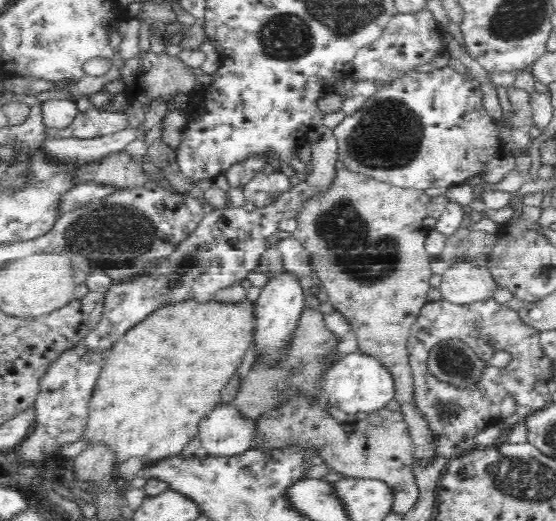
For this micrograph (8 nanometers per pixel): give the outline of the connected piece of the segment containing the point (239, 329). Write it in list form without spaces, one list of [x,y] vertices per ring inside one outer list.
[[[186,301],[186,303],[178,303],[174,307],[158,309],[153,316],[144,321],[142,325],[138,325],[136,329],[132,329],[122,341],[118,341],[113,345],[105,356],[106,362],[100,370],[98,381],[92,390],[90,399],[87,403],[87,418],[84,429],[81,433],[81,439],[94,448],[96,445],[102,445],[114,456],[115,465],[122,465],[128,459],[138,459],[143,463],[145,468],[168,460],[170,457],[178,456],[182,449],[186,449],[190,445],[190,441],[196,437],[198,433],[198,422],[212,409],[212,406],[220,399],[220,392],[224,389],[228,380],[234,375],[234,372],[240,367],[245,352],[250,343],[252,343],[252,329],[255,326],[255,317],[252,315],[252,303],[242,303],[242,305],[220,305],[213,301],[209,304],[196,304],[194,301]]]

